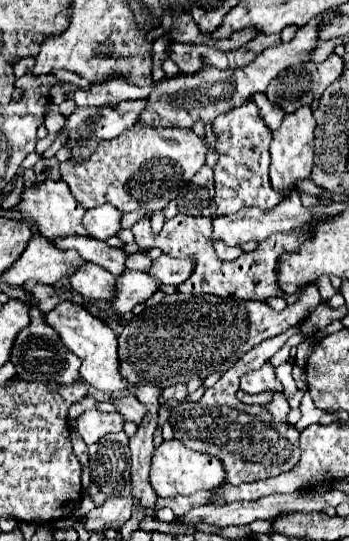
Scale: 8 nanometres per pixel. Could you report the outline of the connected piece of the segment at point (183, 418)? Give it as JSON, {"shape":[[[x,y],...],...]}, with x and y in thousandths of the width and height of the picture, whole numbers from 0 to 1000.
{"shape":[[[848,603],[802,621],[756,628],[751,636],[722,643],[722,651],[705,651],[659,684],[648,684],[642,695],[607,717],[596,717],[567,743],[521,743],[510,747],[510,765],[487,762],[481,776],[493,784],[499,810],[544,832],[625,843],[648,865],[653,891],[665,898],[831,872],[860,850],[860,799],[842,787],[791,780],[756,750],[711,750],[676,736],[688,695],[699,688],[722,688],[722,677],[751,677],[756,669],[768,669],[814,640],[814,632],[854,614],[860,610]]]}

